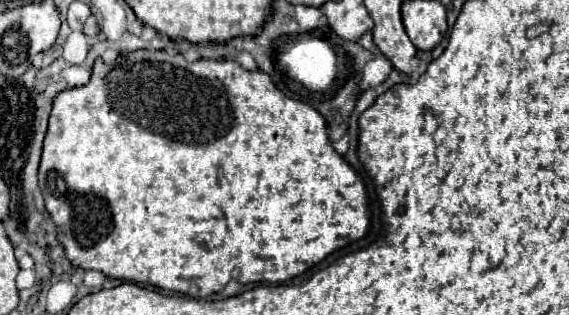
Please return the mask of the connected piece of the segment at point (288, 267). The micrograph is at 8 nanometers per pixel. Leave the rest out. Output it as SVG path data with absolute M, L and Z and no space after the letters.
M136 50L136 52L124 52L118 56L116 64L110 68L108 64L104 64L100 58L94 62L92 66L92 76L90 82L78 88L66 88L62 92L56 94L54 102L52 102L52 110L50 110L50 118L48 118L48 130L46 130L46 138L44 138L44 148L42 148L42 158L40 158L40 170L38 170L38 180L40 180L40 188L42 188L42 196L44 202L48 204L48 214L52 218L52 222L56 224L56 238L62 242L62 248L66 252L66 258L72 262L72 266L76 268L92 268L92 270L100 270L104 272L108 278L114 280L126 280L126 282L136 282L136 284L152 284L158 286L162 290L170 290L170 292L180 292L192 298L206 298L210 294L216 294L220 290L224 290L224 286L230 280L236 280L240 284L254 284L254 282L286 282L290 278L296 278L300 274L304 274L308 268L312 268L314 264L322 262L328 254L332 254L338 248L344 248L350 242L360 240L362 236L366 236L368 232L368 218L370 218L370 210L368 210L368 194L364 188L364 182L360 180L360 176L352 170L352 166L342 160L342 156L338 152L334 152L330 140L328 140L328 130L326 130L326 122L324 118L308 104L292 100L288 96L284 96L270 80L270 76L262 70L244 70L238 62L232 60L196 60L196 62L186 62L186 58L182 54L168 54L166 50Z

